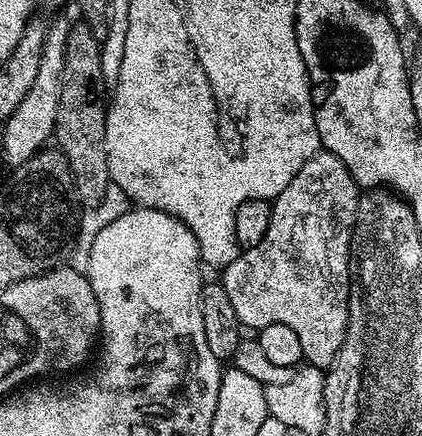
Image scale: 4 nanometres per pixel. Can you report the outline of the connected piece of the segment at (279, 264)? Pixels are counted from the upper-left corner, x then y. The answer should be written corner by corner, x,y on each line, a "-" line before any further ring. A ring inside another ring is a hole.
327,151
315,153
302,167
302,171
298,171
298,175
294,175
294,179
290,179
287,187
271,202
272,218
270,227
266,227
266,235
262,235
258,244
247,246
229,265
223,266
222,269
224,290
226,295
230,295
230,303
234,306
234,315
238,315
241,326
245,330
258,331
262,327
270,327
270,323
286,323
286,327
298,331
298,340
302,343
302,355
307,364
317,367
331,365
336,357
336,352
342,347
348,327
348,286
352,279
352,232
356,229
357,204
357,183
350,175
346,163
342,163
342,159
338,159
338,155
333,153

